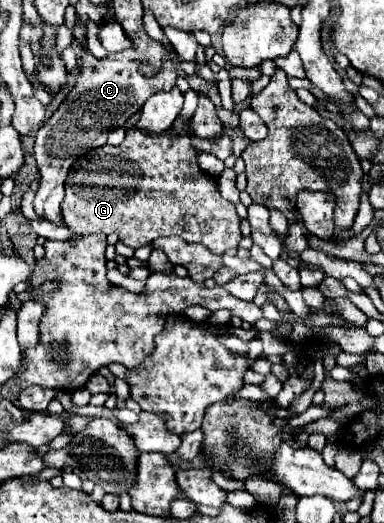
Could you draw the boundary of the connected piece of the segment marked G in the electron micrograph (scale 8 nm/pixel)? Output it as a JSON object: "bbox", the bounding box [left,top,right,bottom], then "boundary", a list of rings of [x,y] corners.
{"bbox":[61,122,243,256],"boundary":[[[189,122],[185,124],[183,132],[169,128],[159,134],[149,134],[147,130],[133,126],[127,128],[121,146],[105,144],[79,156],[65,180],[65,200],[61,204],[65,226],[75,236],[87,236],[93,232],[117,232],[119,240],[131,248],[141,248],[143,244],[149,244],[161,236],[179,236],[189,244],[203,244],[209,252],[219,256],[231,248],[237,248],[243,236],[239,230],[241,220],[235,212],[235,204],[221,198],[215,178],[199,168],[199,150],[191,144],[191,138],[195,138],[195,132],[191,132]]]}

